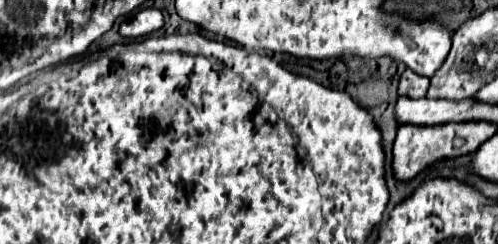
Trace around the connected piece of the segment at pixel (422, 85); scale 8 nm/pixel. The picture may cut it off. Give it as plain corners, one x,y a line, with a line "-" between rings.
405,69
399,81
399,95
409,95
409,97
425,97
429,89
429,77
421,77
413,73
411,69

